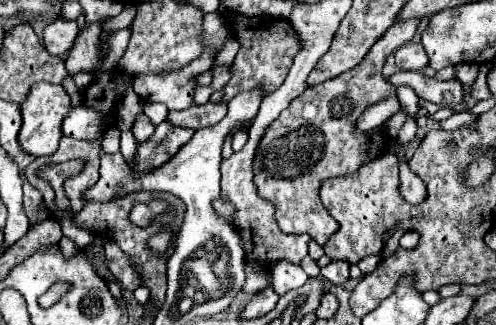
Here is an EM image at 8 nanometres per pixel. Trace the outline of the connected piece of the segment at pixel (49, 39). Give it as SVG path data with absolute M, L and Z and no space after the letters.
M61 18L53 20L45 28L45 36L43 36L47 52L55 54L55 56L61 56L61 54L69 52L77 34L79 34L77 22L67 22L67 20L61 20Z

